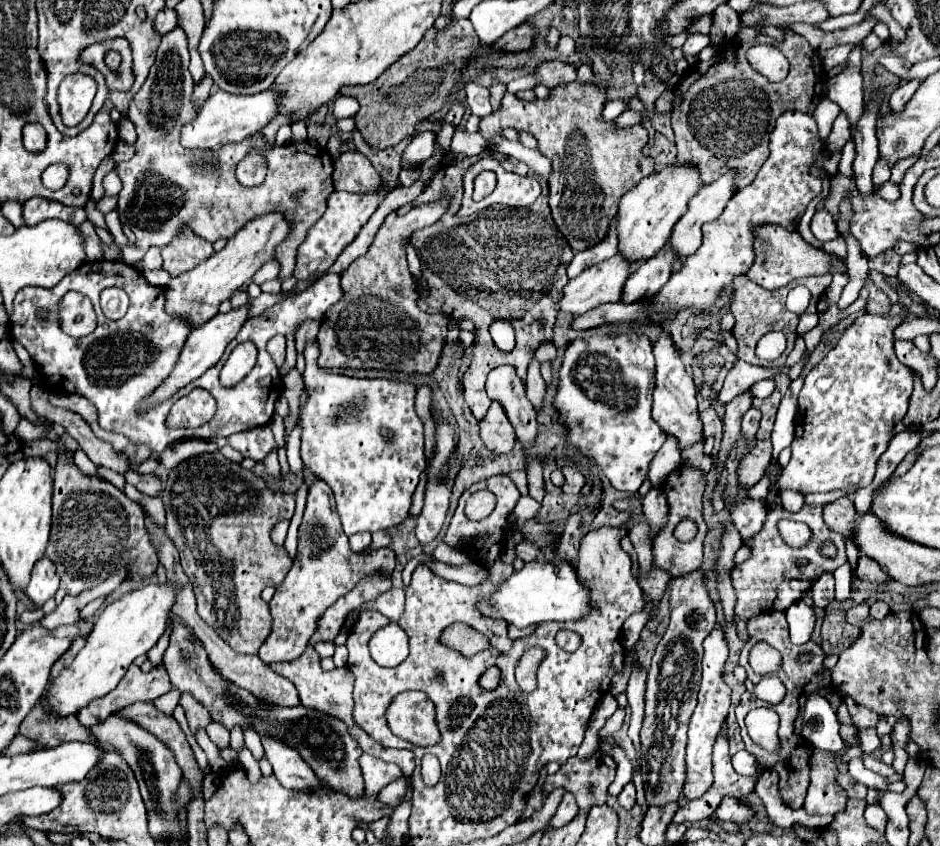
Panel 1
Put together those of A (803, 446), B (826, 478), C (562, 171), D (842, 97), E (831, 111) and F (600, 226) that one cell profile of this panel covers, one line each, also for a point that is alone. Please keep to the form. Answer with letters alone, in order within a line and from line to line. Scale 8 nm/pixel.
A B
C F
D
E

